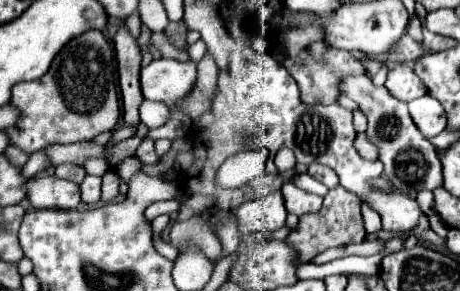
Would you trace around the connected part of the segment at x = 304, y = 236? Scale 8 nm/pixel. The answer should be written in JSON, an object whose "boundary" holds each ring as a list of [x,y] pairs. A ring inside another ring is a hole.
{"boundary":[[[338,184],[336,188],[328,190],[328,194],[324,196],[324,208],[318,214],[306,214],[300,218],[298,228],[288,234],[288,244],[297,251],[300,265],[309,262],[328,248],[358,244],[364,238],[366,238],[366,230],[360,214],[360,198]]]}

